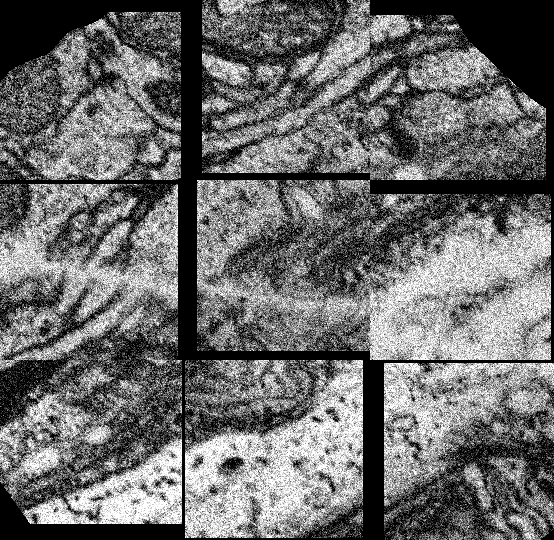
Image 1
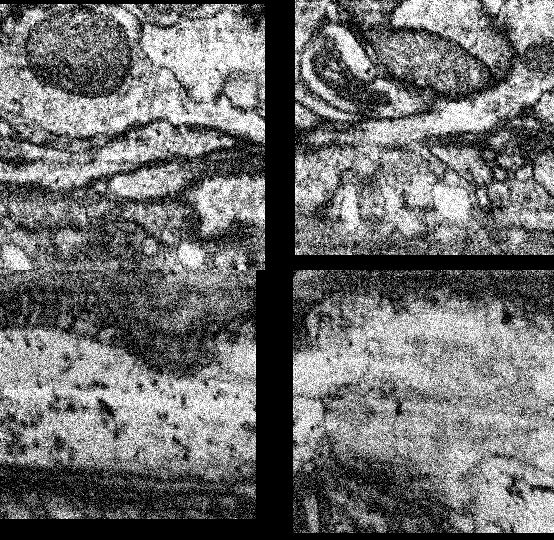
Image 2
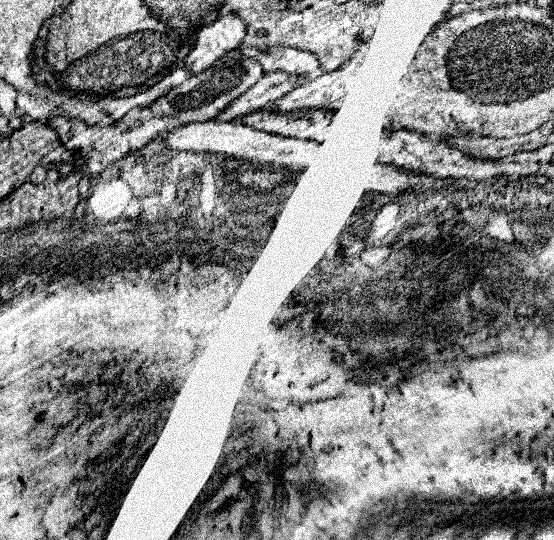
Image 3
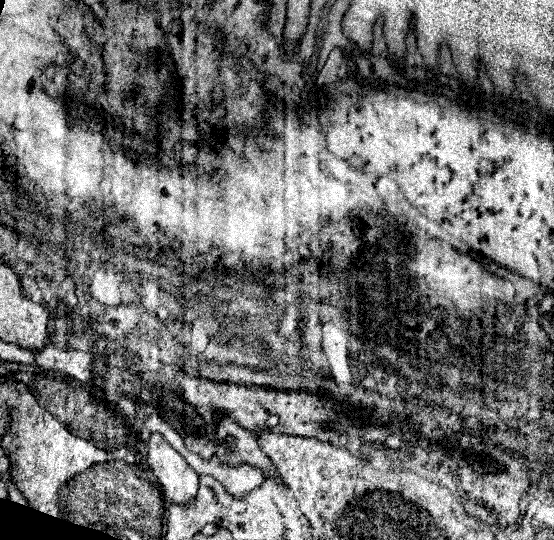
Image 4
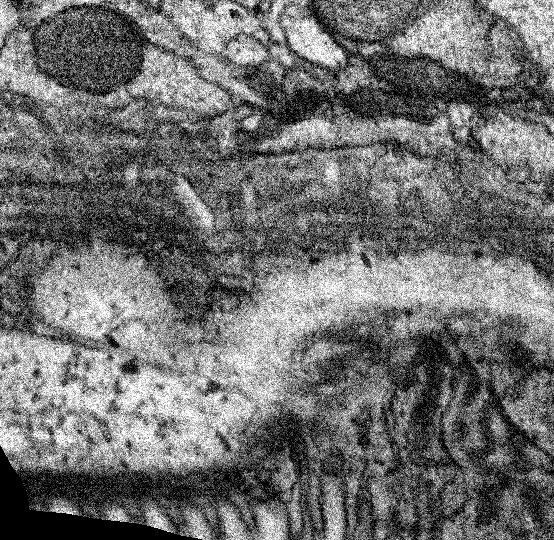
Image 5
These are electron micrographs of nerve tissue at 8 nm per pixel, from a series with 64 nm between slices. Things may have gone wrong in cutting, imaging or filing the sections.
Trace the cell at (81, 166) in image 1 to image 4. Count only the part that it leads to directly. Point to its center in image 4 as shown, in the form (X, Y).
(269, 515)

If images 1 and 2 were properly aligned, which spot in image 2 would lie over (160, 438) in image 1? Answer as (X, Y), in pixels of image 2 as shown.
(49, 326)

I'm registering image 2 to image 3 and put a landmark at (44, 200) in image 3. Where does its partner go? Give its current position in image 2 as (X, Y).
(520, 195)

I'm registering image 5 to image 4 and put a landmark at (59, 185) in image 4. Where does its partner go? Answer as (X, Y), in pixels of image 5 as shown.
(510, 286)

